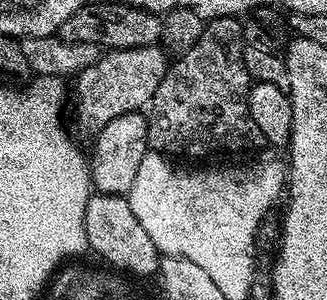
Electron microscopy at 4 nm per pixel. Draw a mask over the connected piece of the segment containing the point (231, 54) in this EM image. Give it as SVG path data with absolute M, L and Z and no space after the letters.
M238 17L206 20L199 42L170 63L147 105L147 138L152 151L170 158L190 156L190 161L197 162L200 156L216 152L262 147L259 126L249 113L251 77L243 62L244 41L245 29Z

